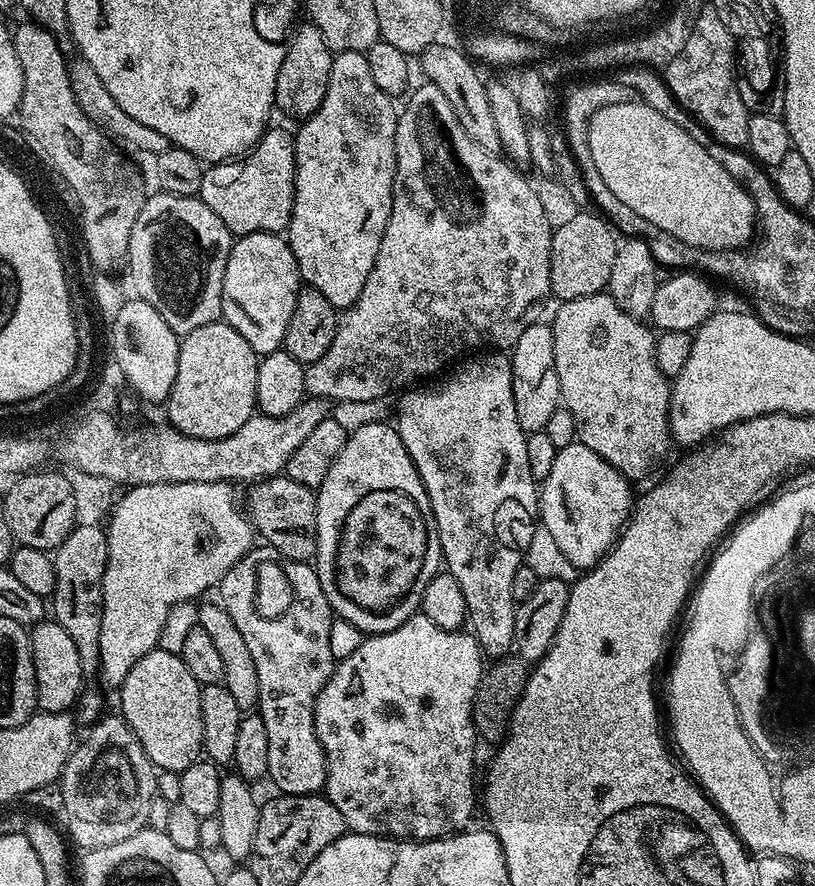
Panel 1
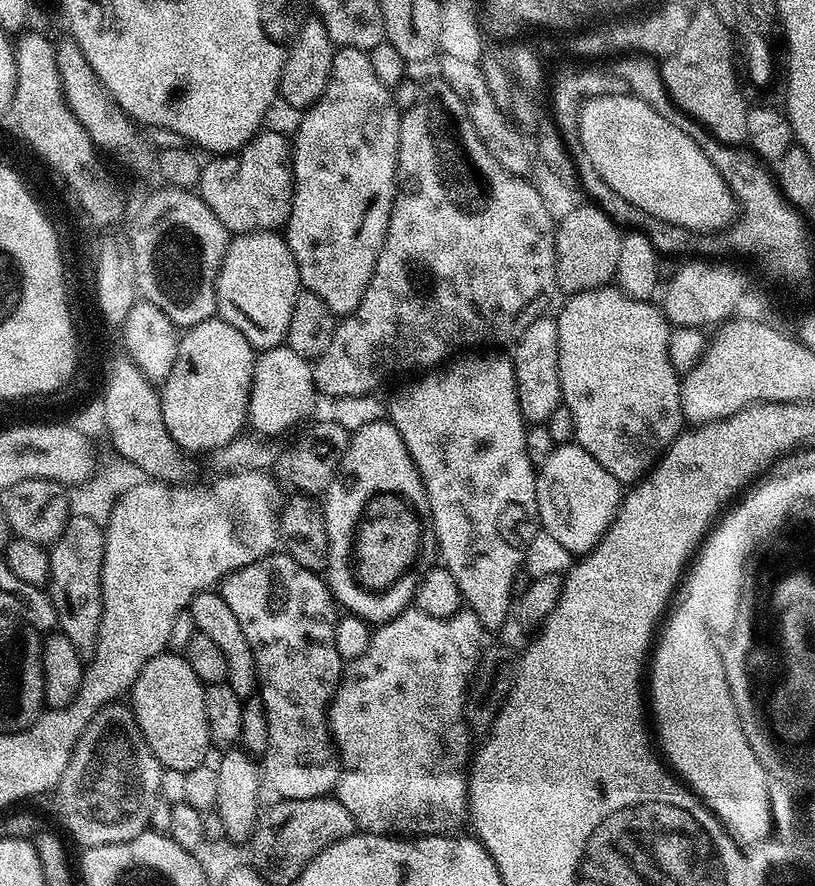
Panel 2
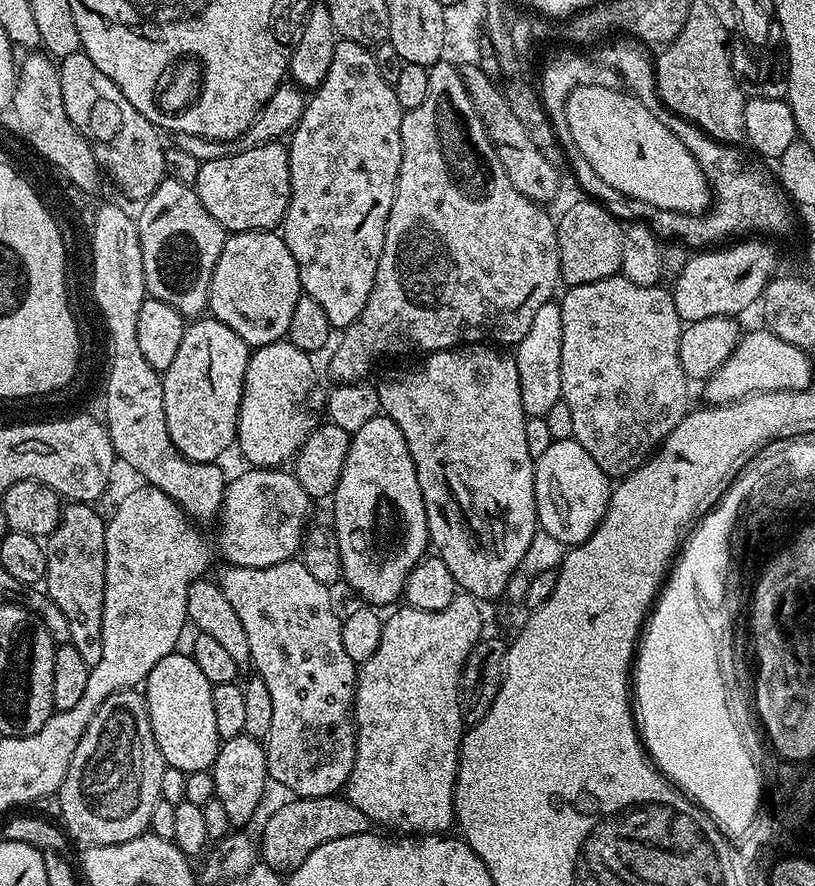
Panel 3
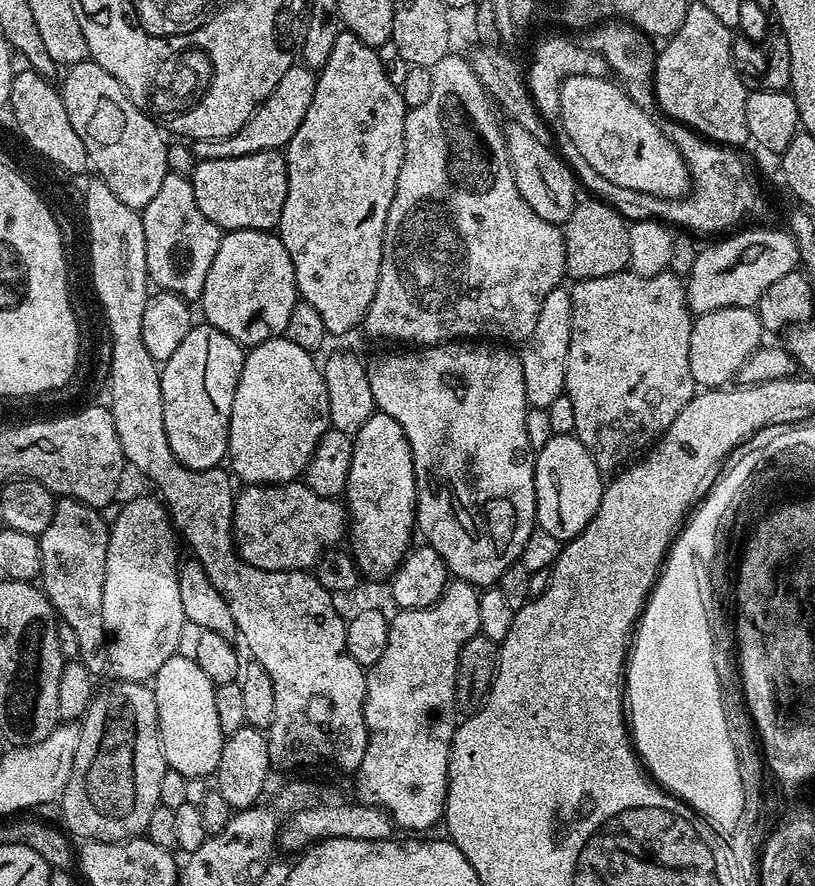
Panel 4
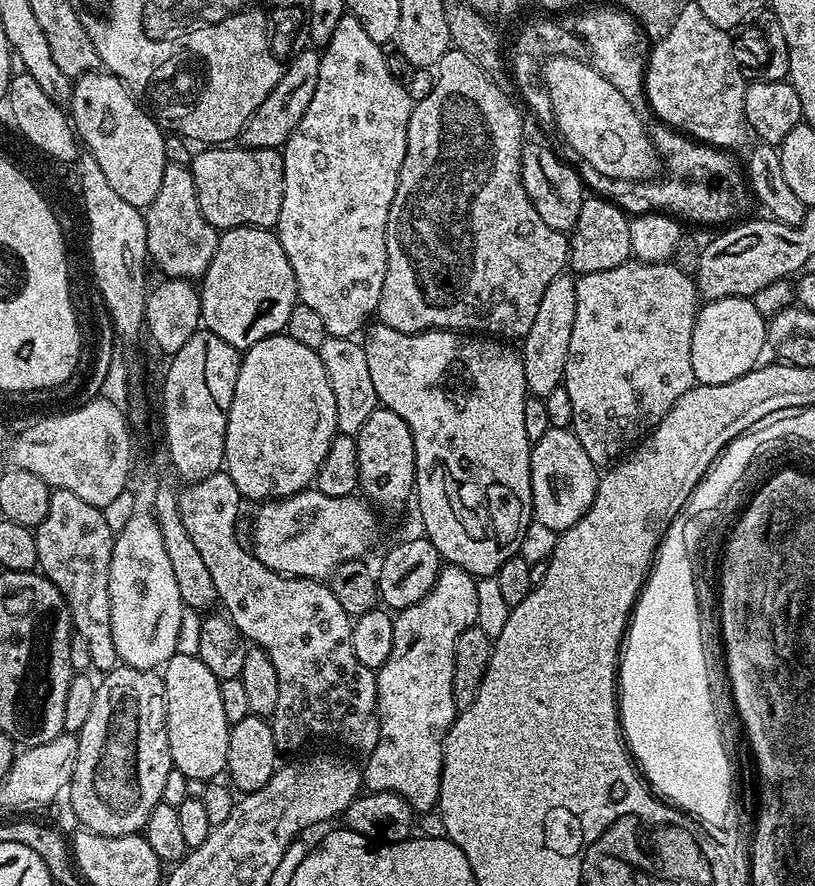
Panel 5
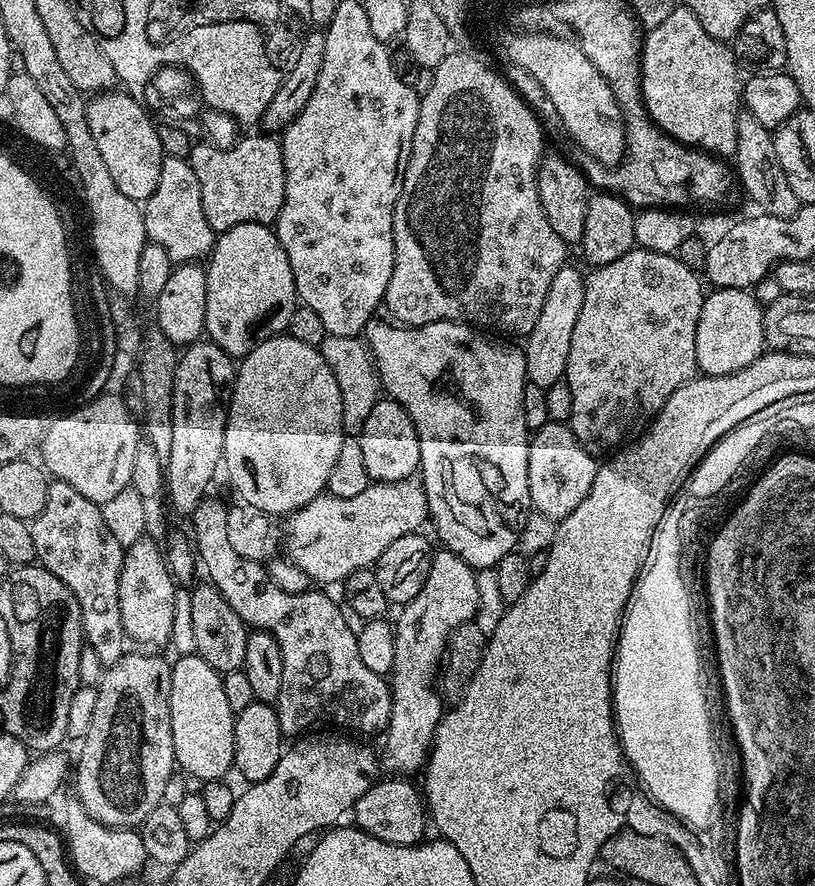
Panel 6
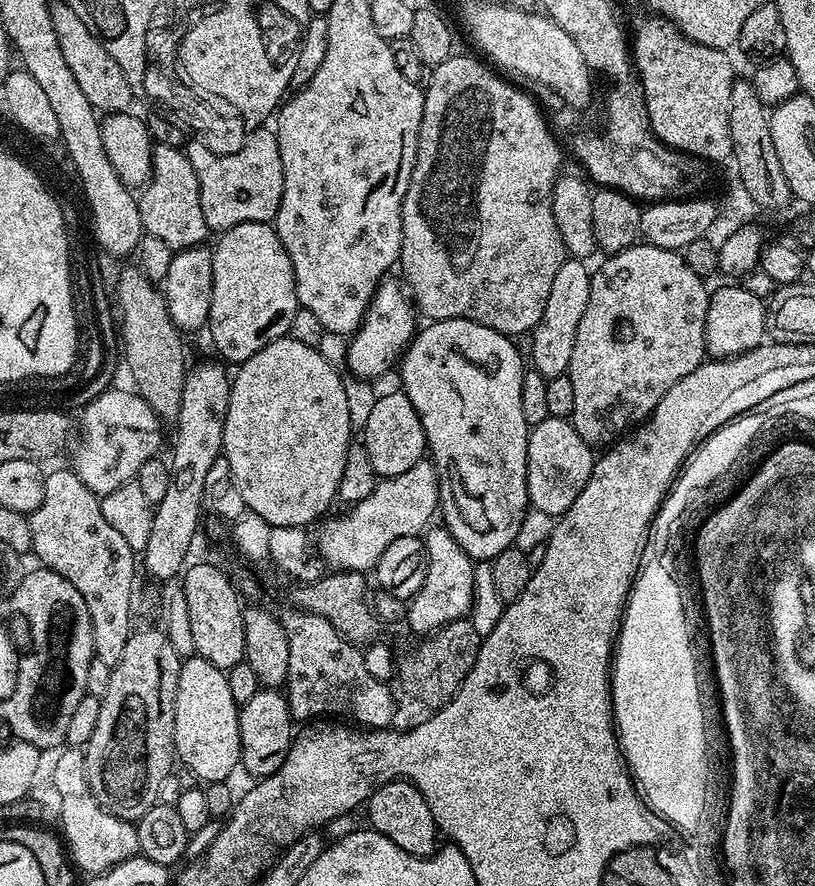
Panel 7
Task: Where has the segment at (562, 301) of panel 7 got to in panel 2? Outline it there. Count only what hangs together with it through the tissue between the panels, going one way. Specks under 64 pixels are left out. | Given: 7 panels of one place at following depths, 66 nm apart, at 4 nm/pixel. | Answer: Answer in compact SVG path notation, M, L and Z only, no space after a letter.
M547 314L537 316L515 341L515 348L516 353L511 353L510 359L516 375L520 412L529 425L547 425L550 414L554 414L554 410L562 404L558 382L558 326L555 319Z

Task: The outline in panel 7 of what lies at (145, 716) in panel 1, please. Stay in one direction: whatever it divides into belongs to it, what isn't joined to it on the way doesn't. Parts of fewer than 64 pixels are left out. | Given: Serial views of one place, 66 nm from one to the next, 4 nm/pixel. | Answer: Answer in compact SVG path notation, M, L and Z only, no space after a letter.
M191 655L181 663L174 701L174 742L179 763L197 775L200 782L227 781L240 764L240 709L230 694L225 669Z

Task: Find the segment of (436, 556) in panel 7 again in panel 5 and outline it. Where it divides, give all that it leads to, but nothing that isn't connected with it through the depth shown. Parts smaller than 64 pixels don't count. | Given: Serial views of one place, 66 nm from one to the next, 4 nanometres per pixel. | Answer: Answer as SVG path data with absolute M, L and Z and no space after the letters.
M451 566L441 567L438 578L434 582L434 590L430 590L430 594L426 598L422 598L422 602L418 602L409 608L401 608L395 613L394 647L390 649L390 658L386 658L386 662L376 672L376 713L380 716L380 737L378 738L378 746L374 746L374 750L367 753L366 760L368 760L368 765L365 763L362 768L362 784L369 792L393 792L402 798L406 798L406 802L417 813L428 812L431 808L433 811L437 807L440 798L440 775L442 774L442 762L444 761L444 739L458 715L454 690L452 689L452 683L454 682L454 654L456 653L458 638L465 630L473 627L478 618L477 581L477 577L471 576L466 570L461 568Z

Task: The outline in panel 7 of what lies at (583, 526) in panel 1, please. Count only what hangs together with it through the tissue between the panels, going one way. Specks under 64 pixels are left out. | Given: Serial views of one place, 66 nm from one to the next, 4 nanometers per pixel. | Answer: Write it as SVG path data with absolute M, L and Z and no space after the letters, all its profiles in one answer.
M548 415L546 422L531 425L528 434L529 505L559 518L563 512L570 510L574 498L582 494L582 486L590 482L593 463L593 445L582 442L571 419Z

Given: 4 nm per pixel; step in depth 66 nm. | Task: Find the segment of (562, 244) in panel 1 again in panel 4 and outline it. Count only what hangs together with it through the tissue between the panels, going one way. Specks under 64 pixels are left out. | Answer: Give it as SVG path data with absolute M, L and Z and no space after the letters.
M599 198L581 199L570 214L568 221L562 225L564 234L564 249L566 250L565 273L573 281L589 280L590 278L606 278L610 274L618 274L628 268L630 262L629 221L619 216L609 204Z

